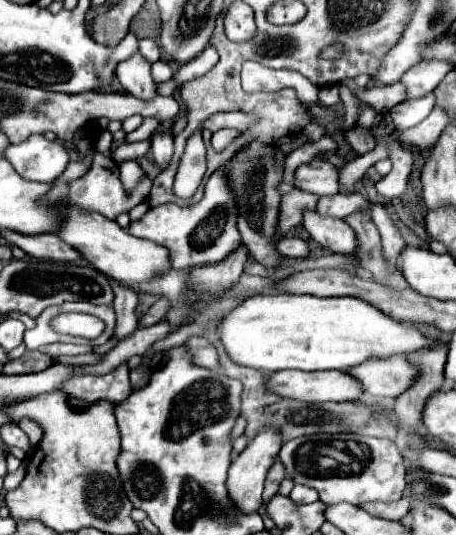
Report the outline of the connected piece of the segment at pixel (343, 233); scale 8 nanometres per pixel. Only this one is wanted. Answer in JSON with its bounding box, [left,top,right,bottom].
[303,212,359,254]

